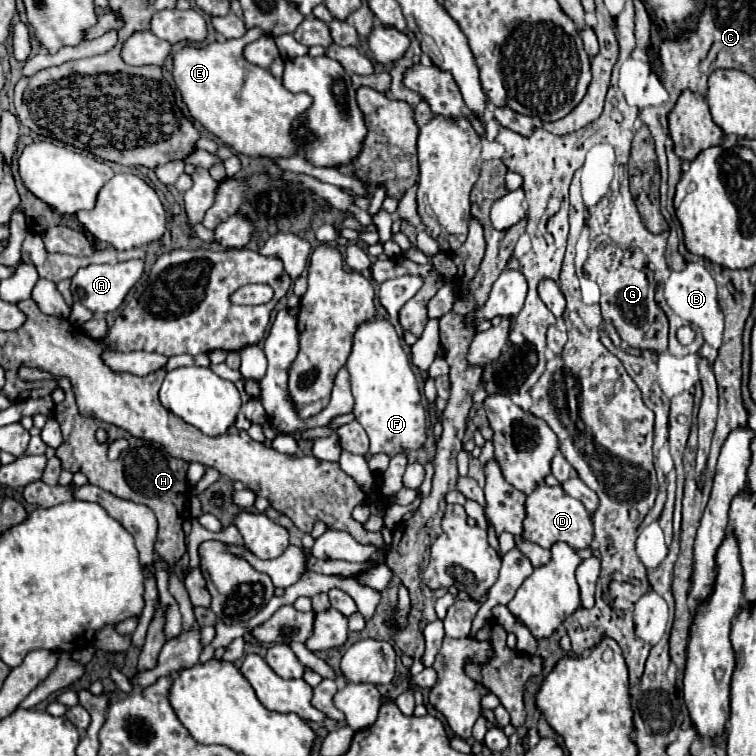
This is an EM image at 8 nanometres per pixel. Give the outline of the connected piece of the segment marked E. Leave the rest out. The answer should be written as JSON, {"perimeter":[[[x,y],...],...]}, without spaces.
{"perimeter":[[[259,28],[247,30],[243,38],[211,42],[201,48],[183,46],[173,56],[173,80],[189,114],[215,134],[223,144],[245,156],[293,156],[297,142],[291,132],[293,120],[311,106],[309,94],[289,92],[269,70],[249,64],[243,48],[261,36]]]}

